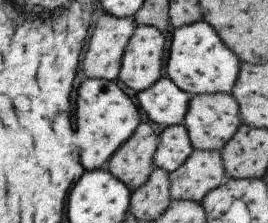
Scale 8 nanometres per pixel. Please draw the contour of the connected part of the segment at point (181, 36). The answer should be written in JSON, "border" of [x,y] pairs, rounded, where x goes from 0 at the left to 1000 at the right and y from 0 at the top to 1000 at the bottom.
{"border":[[[750,90],[638,130],[638,197],[623,233],[616,341],[687,417],[854,417],[892,323],[892,269],[877,242],[817,188],[810,152],[772,99]]]}

